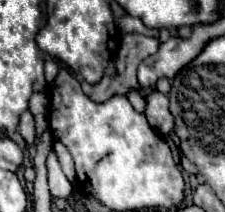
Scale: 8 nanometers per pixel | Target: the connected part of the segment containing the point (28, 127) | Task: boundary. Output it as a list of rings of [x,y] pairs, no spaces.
[[[24,111],[22,113],[22,117],[20,117],[20,135],[24,137],[24,141],[30,145],[30,143],[34,143],[34,139],[36,139],[36,121],[34,121],[34,115],[32,115],[32,111]]]

